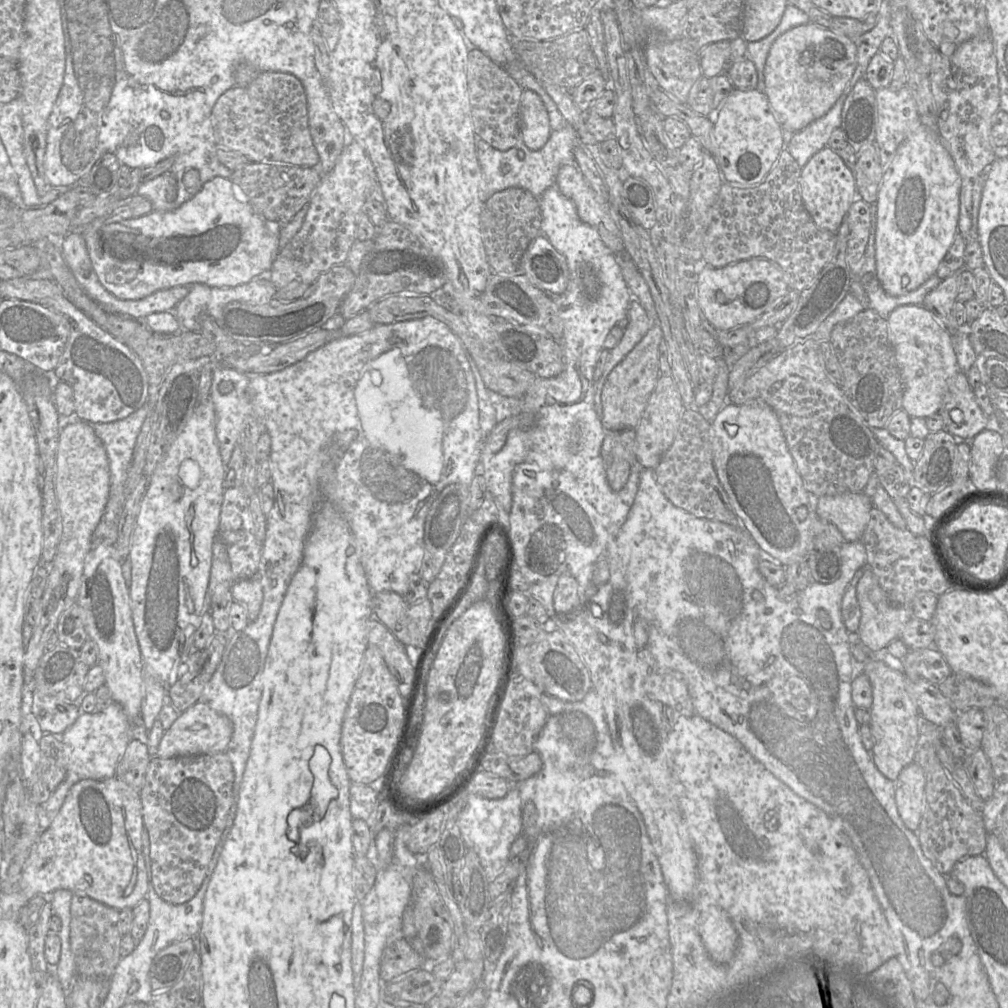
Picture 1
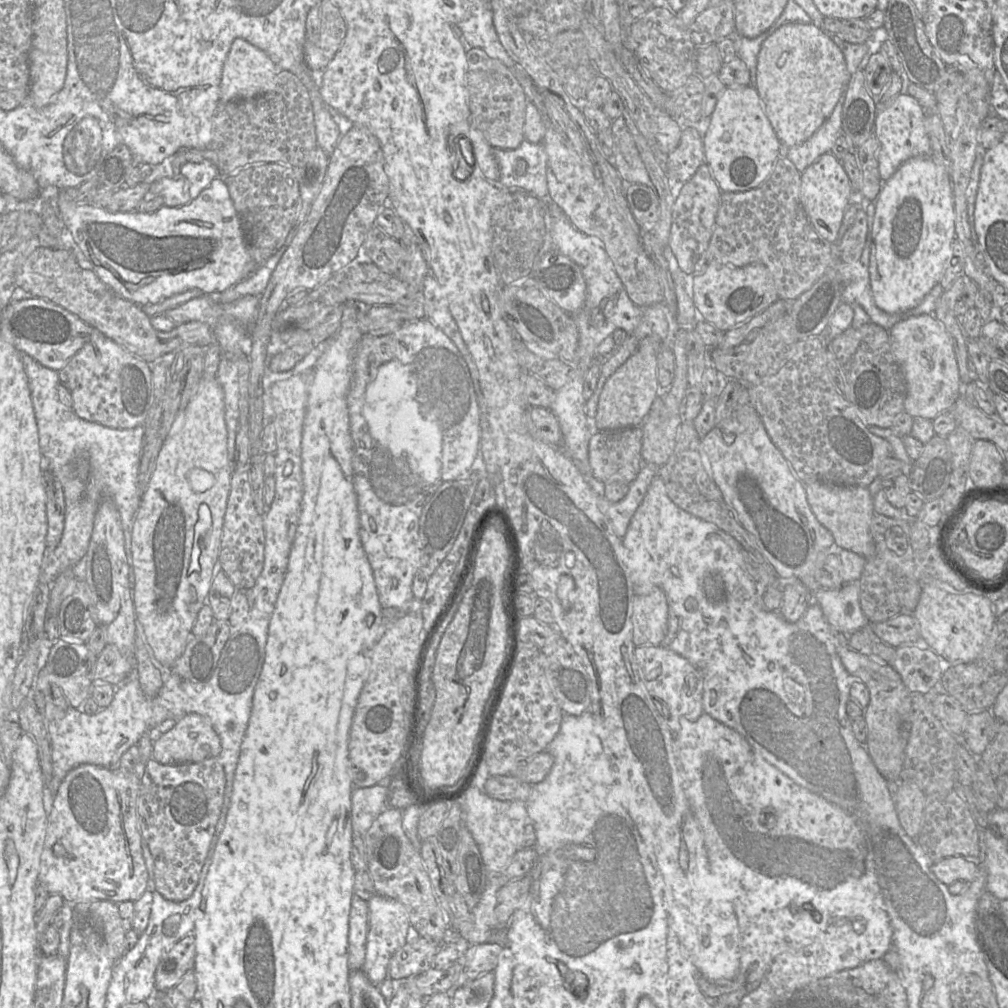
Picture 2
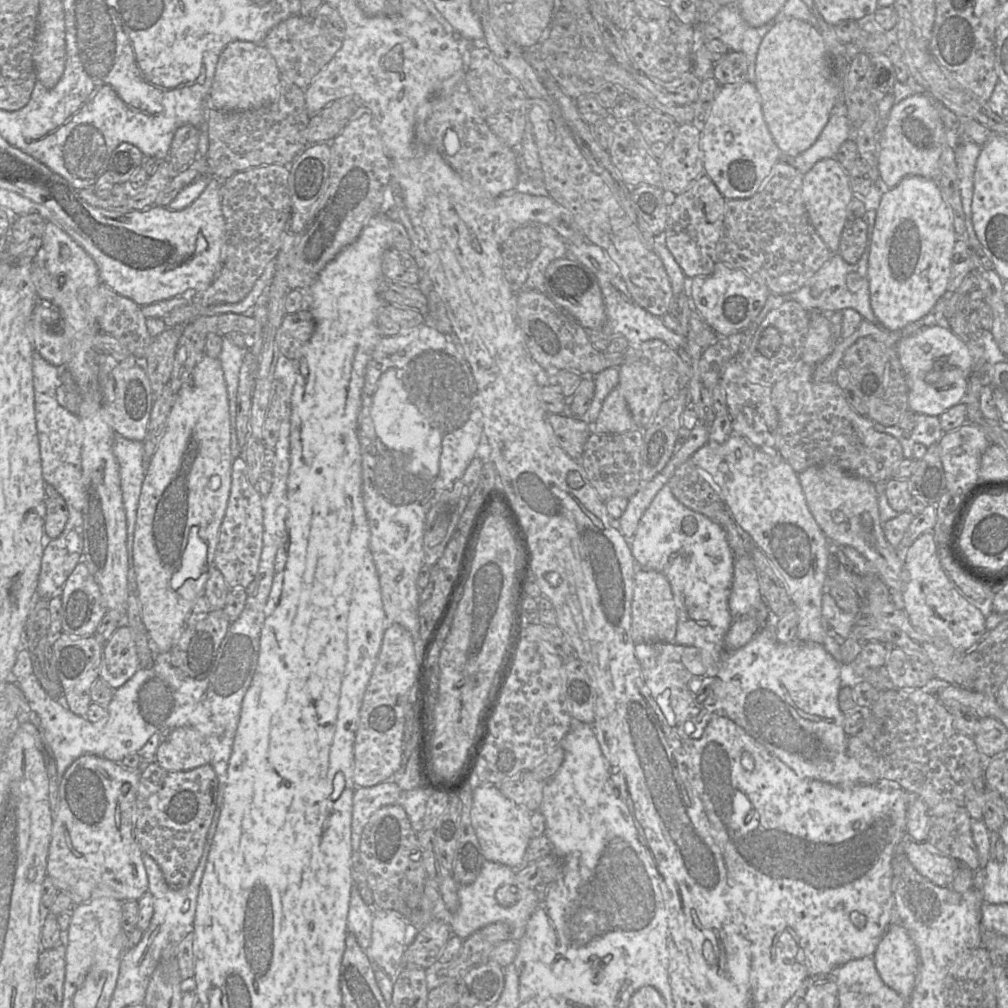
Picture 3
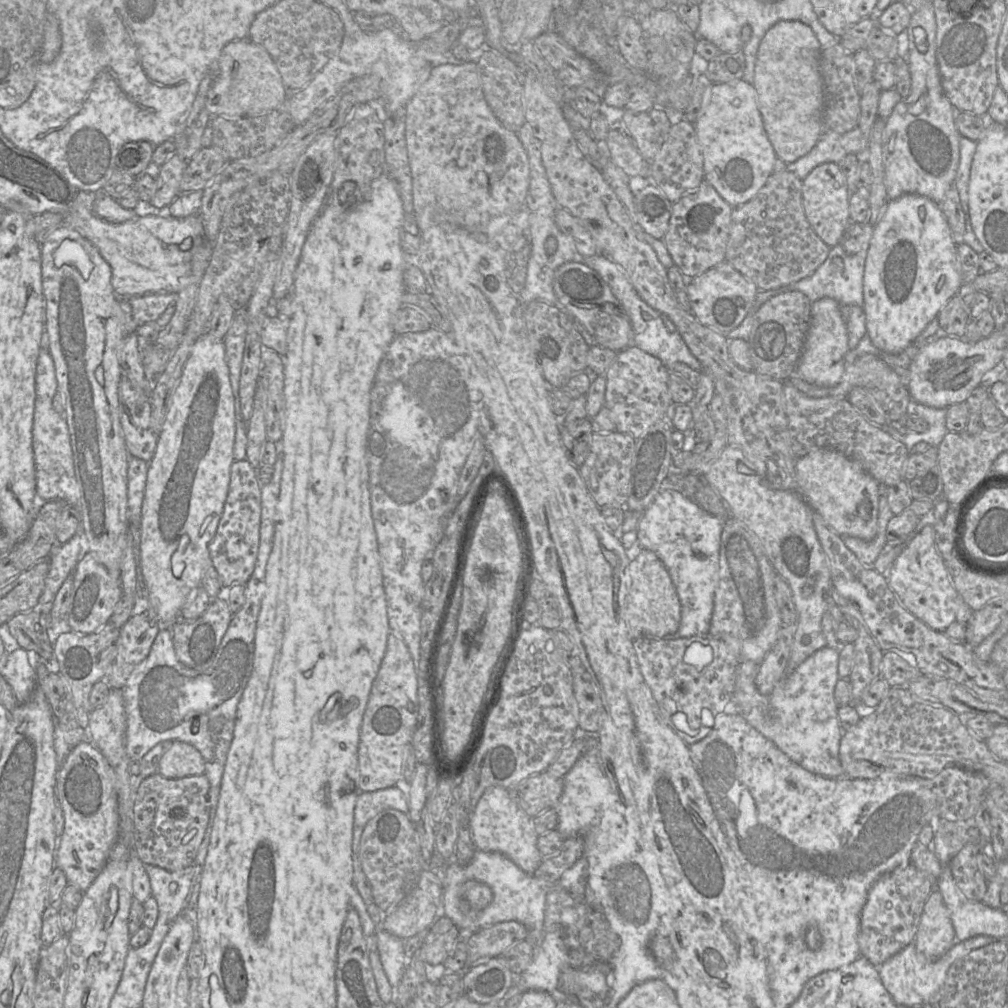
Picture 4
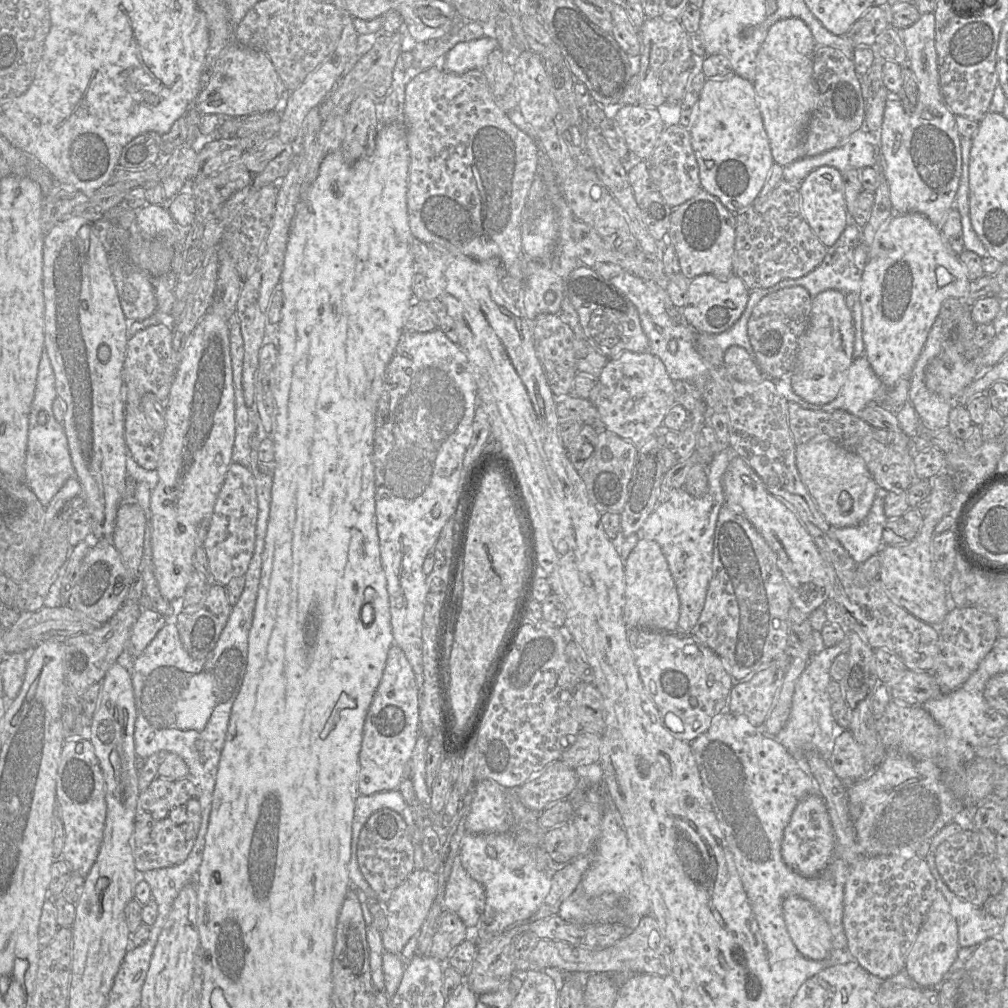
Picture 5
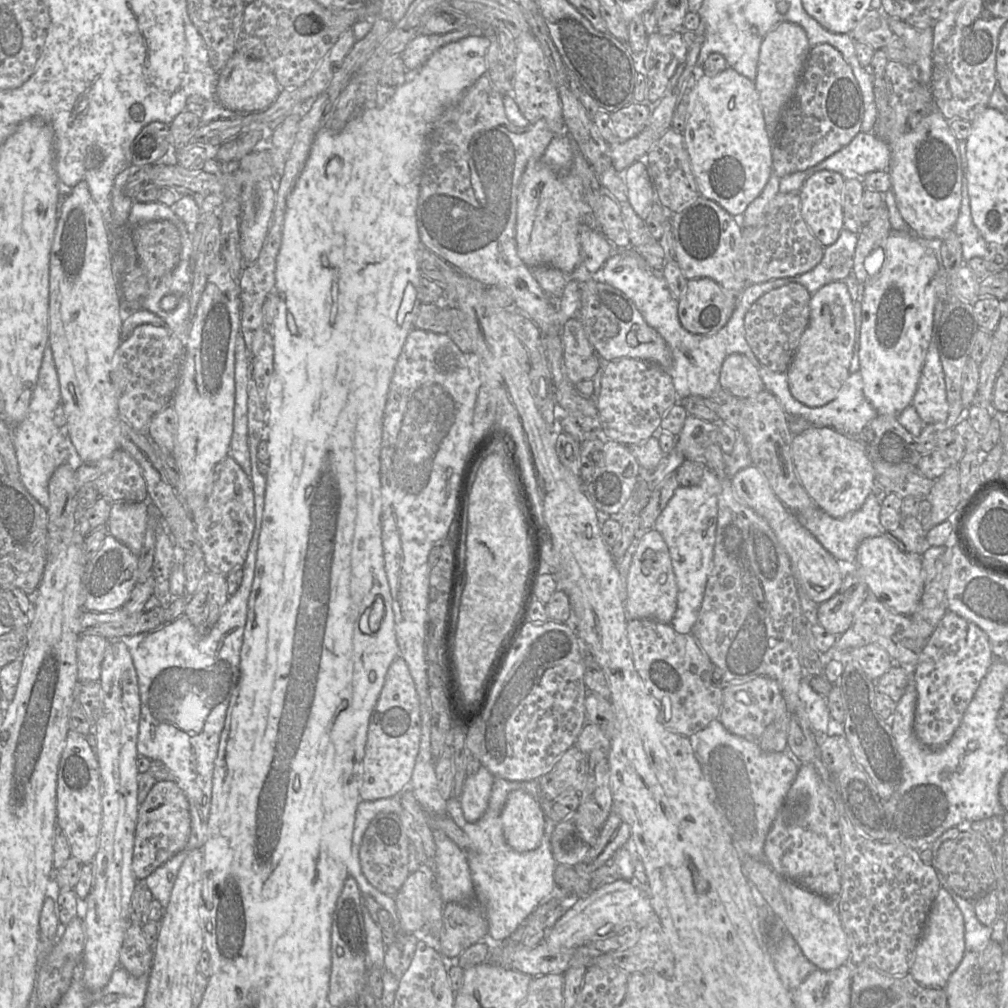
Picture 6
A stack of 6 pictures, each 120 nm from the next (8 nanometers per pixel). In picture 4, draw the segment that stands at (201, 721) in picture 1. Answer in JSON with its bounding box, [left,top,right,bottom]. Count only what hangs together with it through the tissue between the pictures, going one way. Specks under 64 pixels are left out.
[158,740,205,778]

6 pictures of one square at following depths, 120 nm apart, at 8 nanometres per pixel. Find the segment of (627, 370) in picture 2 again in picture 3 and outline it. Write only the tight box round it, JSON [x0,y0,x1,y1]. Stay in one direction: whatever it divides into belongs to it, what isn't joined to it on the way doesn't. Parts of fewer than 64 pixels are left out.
[591,387,636,433]

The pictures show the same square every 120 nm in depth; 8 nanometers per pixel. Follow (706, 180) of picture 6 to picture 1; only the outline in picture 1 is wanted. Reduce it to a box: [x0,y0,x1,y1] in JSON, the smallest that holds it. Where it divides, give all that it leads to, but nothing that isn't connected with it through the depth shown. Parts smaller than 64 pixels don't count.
[713,89,783,188]

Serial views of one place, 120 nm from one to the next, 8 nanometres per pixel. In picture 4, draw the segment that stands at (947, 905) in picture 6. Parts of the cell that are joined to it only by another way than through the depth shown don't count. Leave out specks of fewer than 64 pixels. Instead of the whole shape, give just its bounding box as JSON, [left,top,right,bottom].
[913,887,955,960]

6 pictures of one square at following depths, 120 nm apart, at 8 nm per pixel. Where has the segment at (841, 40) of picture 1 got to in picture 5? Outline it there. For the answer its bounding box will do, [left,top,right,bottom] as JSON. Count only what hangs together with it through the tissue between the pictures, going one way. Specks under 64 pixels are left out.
[753,17,818,167]

